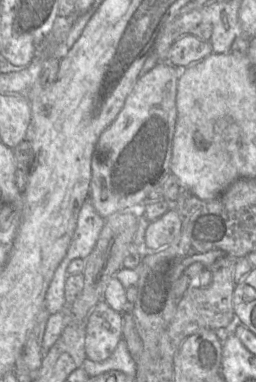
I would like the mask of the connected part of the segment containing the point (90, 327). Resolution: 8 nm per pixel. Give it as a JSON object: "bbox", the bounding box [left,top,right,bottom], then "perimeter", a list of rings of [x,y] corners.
{"bbox":[85,301,123,362],"perimeter":[[[99,301],[86,319],[85,352],[94,362],[106,360],[123,338],[123,313]]]}

